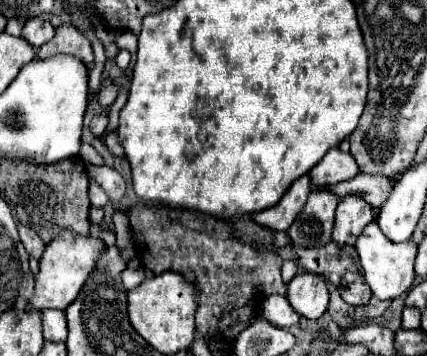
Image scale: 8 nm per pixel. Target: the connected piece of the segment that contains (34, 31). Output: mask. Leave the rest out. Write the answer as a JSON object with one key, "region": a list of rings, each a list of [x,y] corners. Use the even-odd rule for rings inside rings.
{"region":[[[32,18],[24,24],[24,38],[34,46],[40,48],[42,44],[46,44],[48,40],[54,38],[54,26],[48,20],[42,18]]]}

